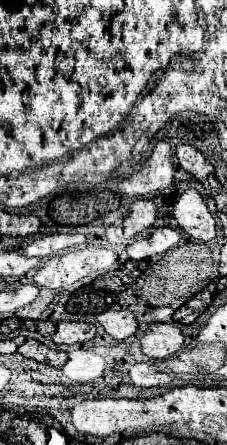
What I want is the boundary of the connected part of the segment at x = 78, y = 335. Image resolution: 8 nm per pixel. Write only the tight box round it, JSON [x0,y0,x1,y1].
[52,323,96,345]

